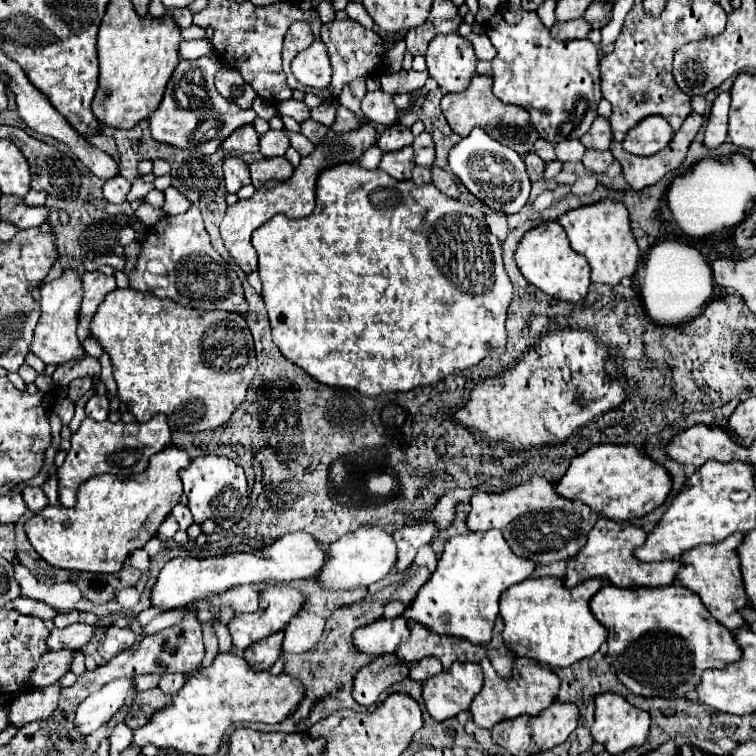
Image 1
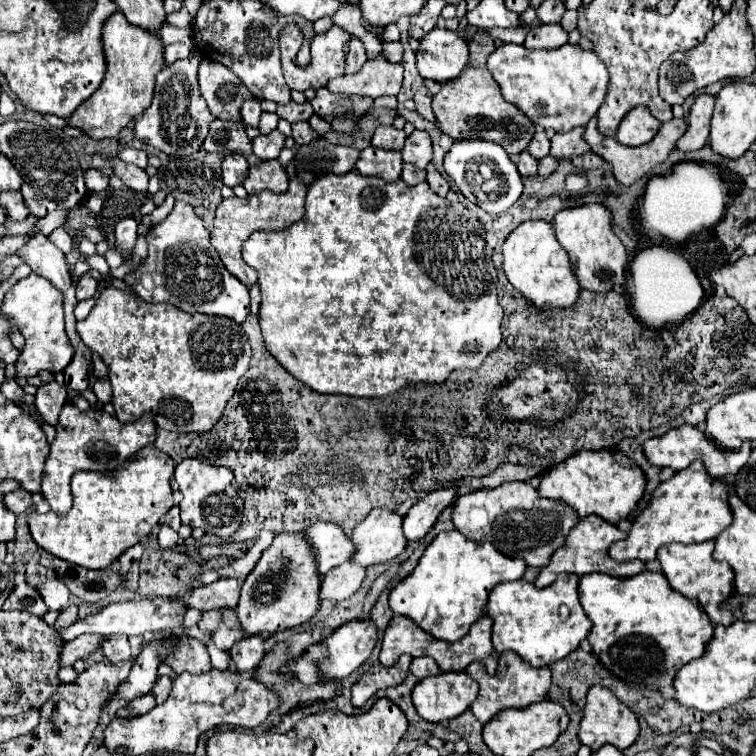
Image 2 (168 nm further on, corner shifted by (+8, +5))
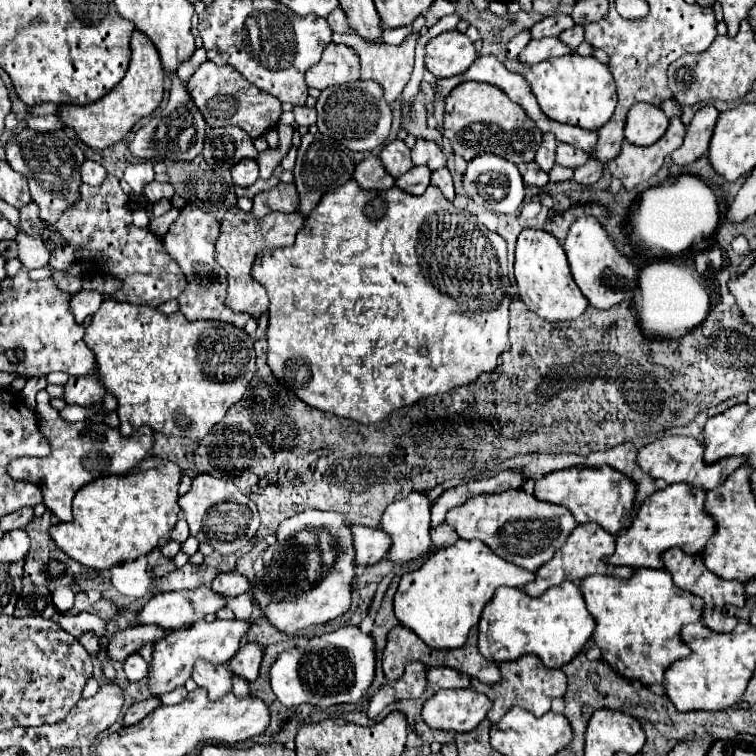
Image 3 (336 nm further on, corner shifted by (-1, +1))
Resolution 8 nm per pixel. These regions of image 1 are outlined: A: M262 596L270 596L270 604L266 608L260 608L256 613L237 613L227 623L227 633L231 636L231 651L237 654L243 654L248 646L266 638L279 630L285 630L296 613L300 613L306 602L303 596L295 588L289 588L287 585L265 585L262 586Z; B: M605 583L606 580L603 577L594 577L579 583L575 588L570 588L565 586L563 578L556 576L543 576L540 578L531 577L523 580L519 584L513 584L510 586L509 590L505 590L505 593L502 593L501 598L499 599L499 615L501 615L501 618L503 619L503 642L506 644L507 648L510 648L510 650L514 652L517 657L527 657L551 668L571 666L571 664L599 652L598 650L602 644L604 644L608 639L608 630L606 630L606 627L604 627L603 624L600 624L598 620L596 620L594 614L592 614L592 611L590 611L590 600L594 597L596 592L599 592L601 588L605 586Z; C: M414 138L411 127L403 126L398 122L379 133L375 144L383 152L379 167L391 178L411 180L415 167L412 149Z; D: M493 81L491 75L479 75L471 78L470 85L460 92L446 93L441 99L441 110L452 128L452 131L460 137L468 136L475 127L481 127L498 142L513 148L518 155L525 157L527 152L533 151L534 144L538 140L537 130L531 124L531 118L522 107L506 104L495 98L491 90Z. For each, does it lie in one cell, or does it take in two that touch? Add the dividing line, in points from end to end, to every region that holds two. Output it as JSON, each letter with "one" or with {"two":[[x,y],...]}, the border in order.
{"A":"one","B":"one","C":{"two":[[411,145],[404,145],[394,151],[383,153]]},"D":"one"}

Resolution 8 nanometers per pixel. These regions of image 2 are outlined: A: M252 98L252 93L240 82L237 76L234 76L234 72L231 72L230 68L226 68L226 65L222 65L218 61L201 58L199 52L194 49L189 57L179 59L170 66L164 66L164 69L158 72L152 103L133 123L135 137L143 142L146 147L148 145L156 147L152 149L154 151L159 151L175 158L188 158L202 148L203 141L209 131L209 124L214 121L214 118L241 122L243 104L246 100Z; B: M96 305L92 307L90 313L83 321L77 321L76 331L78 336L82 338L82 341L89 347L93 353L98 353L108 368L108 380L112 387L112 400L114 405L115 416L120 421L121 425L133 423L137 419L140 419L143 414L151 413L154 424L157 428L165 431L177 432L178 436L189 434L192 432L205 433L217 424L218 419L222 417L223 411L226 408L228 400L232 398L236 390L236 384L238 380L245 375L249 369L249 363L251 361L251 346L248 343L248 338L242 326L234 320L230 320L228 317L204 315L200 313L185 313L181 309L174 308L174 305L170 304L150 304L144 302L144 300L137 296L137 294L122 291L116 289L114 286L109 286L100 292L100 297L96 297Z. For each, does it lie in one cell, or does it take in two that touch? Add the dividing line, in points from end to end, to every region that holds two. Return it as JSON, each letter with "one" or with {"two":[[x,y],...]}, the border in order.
{"A":{"two":[[201,58],[198,62],[196,76],[198,92],[205,101],[207,110],[214,117]]},"B":"one"}

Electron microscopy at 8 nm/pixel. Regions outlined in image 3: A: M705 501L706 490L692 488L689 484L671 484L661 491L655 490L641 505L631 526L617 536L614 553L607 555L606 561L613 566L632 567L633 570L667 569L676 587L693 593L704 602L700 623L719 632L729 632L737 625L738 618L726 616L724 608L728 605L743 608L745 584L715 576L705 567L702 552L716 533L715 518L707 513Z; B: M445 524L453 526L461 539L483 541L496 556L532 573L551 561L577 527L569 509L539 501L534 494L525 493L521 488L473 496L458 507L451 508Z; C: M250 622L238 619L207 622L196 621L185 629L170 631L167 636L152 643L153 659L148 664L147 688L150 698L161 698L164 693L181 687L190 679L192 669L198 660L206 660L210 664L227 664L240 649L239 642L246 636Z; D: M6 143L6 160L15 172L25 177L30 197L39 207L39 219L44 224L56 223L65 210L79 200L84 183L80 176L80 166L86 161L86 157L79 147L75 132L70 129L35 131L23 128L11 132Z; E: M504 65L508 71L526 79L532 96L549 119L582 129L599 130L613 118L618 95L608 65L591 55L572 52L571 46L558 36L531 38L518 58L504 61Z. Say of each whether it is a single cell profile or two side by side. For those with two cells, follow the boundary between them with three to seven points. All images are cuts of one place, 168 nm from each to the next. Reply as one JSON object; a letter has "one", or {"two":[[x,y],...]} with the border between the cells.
{"A":{"two":[[701,554],[689,553],[679,546],[668,548],[661,556],[664,567]]},"B":"one","C":"one","D":"one","E":{"two":[[571,51],[569,54],[549,57],[531,65],[517,58]]}}

